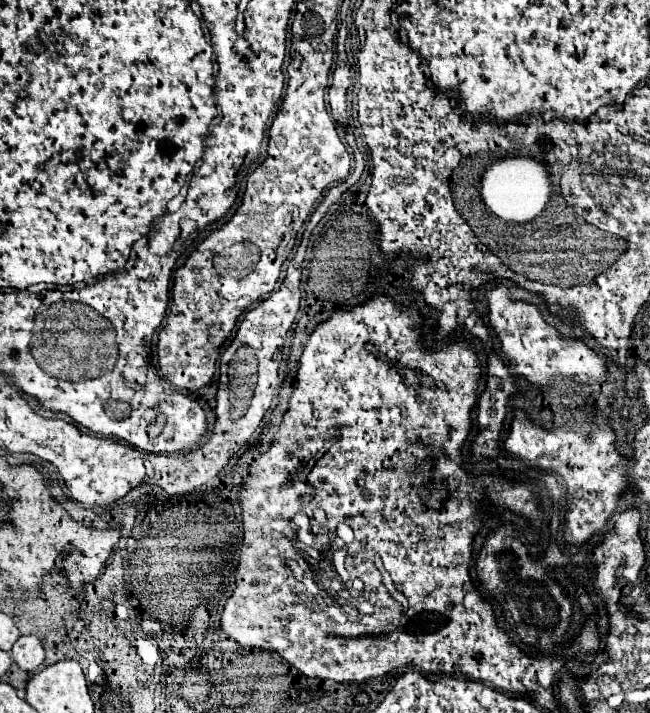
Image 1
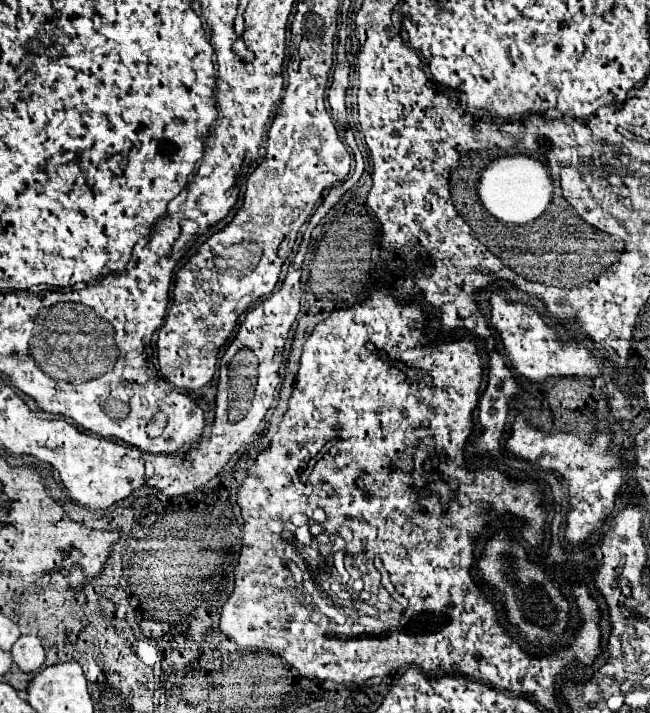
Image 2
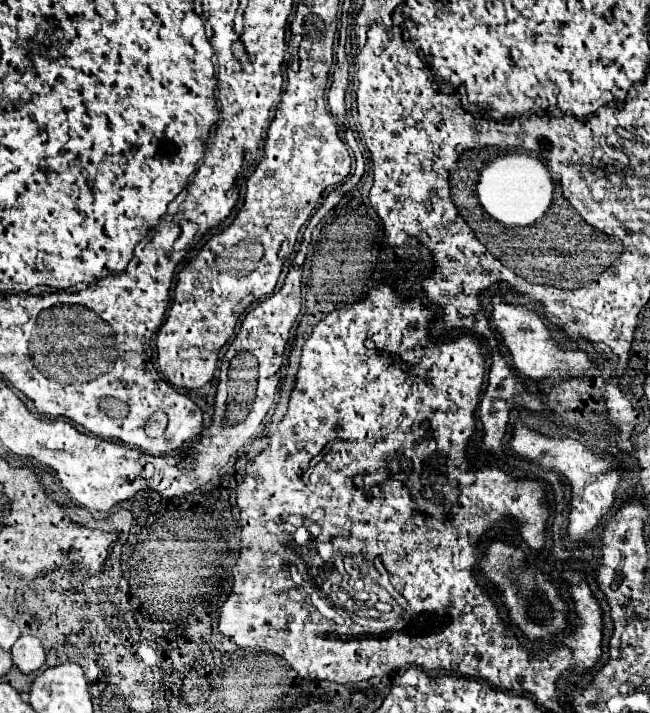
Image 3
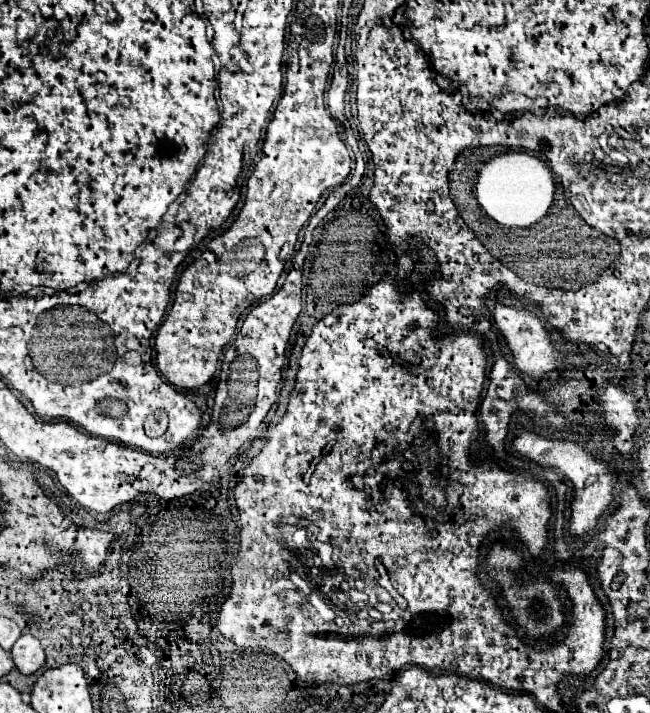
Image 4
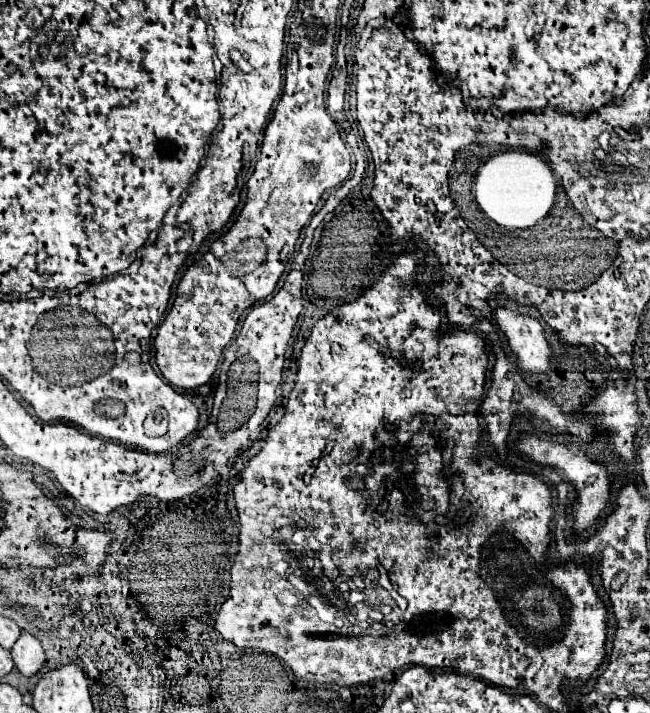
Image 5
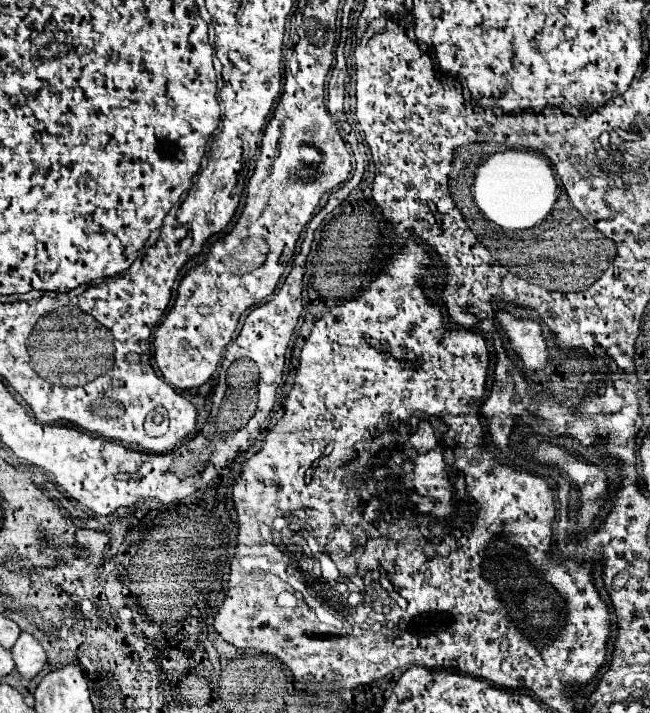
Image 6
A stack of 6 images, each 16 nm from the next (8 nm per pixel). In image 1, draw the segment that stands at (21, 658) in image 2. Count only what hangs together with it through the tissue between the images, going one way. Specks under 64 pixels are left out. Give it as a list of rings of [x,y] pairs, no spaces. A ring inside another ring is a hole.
[[[20,636],[12,648],[12,658],[22,670],[36,672],[44,662],[44,648],[36,636]]]

